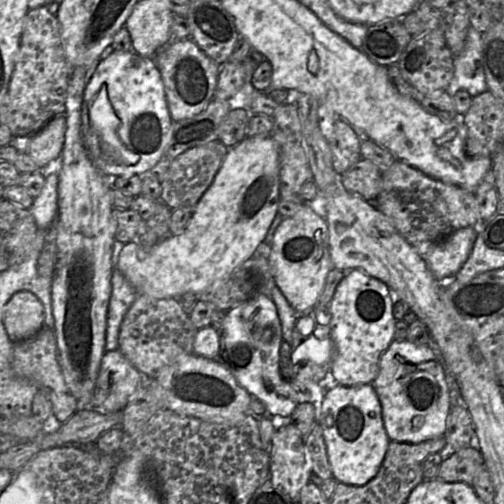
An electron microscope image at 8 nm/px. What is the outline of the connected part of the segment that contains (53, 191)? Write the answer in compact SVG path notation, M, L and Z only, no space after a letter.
M56 172L46 177L43 189L34 198L29 211L39 230L47 231L55 222L58 213L58 175Z

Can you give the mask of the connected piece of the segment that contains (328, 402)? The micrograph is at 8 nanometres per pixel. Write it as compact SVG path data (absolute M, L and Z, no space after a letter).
M372 384L327 390L317 407L333 478L349 486L363 486L378 473L390 439L384 428L382 407Z

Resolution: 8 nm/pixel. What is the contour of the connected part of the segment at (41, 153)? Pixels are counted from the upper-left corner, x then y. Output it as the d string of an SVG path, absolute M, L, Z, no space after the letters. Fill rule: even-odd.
M58 115L30 136L27 153L39 168L61 156L66 132L66 118Z

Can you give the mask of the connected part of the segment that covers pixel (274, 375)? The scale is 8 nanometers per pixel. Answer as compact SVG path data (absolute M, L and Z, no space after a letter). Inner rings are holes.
M256 293L249 301L239 304L226 312L225 318L223 320L223 325L219 332L220 334L220 352L218 355L218 360L233 374L238 384L243 387L253 398L259 399L266 408L266 413L269 416L279 416L281 418L289 418L296 406L299 404L299 393L292 388L288 383L284 382L279 374L279 350L280 345L283 341L281 324L278 317L277 309L271 300L271 298L264 293Z

